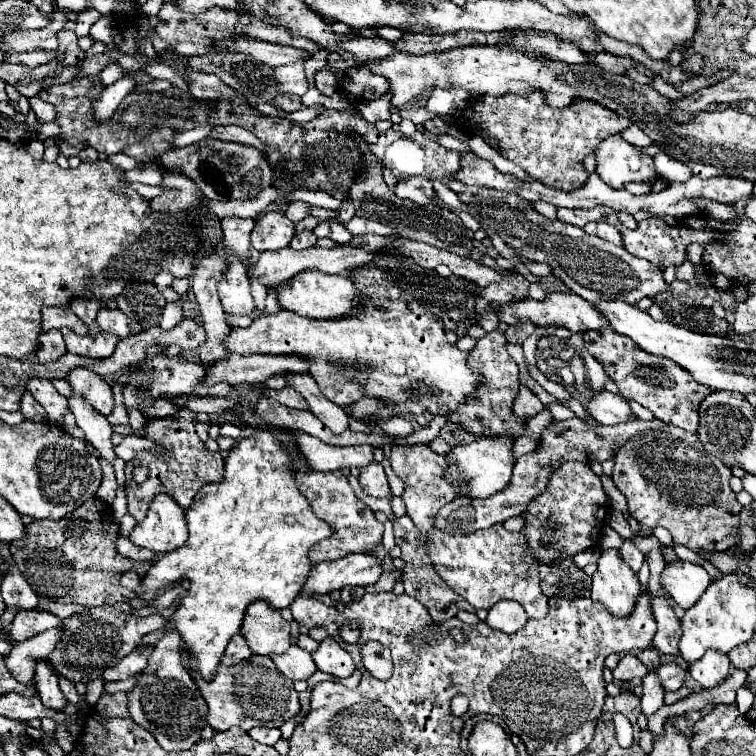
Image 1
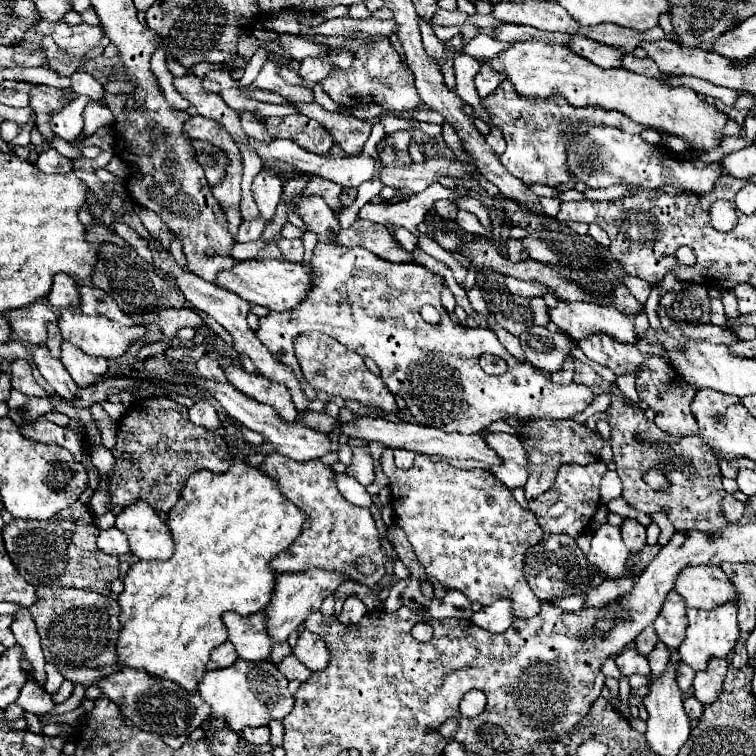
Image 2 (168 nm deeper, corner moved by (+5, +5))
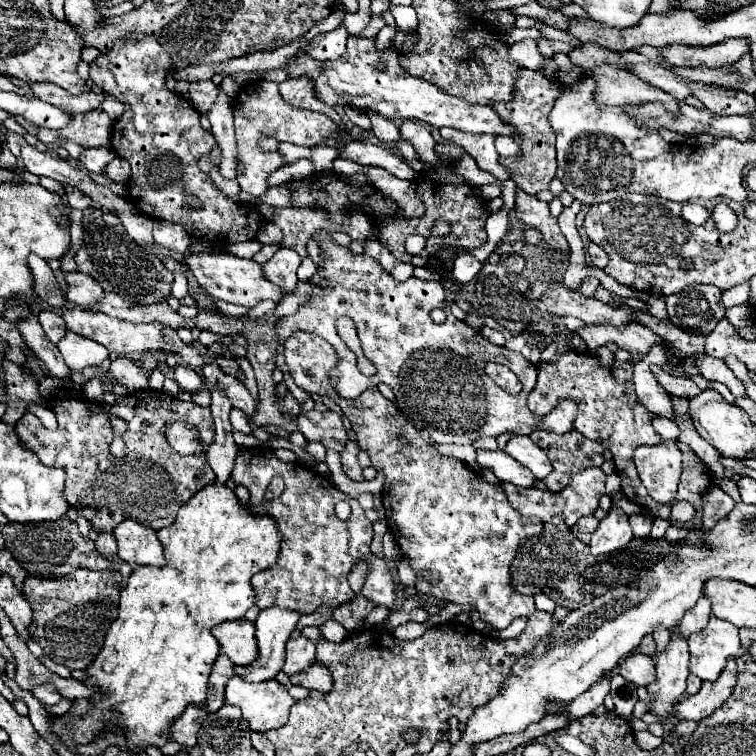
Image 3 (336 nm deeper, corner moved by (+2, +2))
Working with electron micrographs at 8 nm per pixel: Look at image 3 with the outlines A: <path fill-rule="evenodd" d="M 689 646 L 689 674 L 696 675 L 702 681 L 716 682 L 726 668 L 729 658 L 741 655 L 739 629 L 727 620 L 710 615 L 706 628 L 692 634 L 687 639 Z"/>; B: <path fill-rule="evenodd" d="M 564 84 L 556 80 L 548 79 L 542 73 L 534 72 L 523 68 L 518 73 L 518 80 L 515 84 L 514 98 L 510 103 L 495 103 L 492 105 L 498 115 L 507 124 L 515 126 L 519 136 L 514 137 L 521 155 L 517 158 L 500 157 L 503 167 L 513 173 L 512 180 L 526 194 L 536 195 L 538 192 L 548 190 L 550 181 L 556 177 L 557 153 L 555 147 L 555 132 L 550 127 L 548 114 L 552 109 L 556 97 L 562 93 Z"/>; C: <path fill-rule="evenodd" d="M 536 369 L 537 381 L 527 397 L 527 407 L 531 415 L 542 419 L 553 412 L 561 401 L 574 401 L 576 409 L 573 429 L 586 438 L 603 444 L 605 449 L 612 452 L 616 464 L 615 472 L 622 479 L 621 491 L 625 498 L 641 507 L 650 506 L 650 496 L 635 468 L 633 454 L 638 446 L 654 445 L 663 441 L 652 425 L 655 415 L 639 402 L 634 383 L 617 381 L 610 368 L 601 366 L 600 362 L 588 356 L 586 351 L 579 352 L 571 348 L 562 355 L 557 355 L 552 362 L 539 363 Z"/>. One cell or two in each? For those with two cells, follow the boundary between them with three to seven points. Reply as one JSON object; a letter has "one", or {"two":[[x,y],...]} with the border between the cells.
{"A":"one","B":"one","C":"one"}

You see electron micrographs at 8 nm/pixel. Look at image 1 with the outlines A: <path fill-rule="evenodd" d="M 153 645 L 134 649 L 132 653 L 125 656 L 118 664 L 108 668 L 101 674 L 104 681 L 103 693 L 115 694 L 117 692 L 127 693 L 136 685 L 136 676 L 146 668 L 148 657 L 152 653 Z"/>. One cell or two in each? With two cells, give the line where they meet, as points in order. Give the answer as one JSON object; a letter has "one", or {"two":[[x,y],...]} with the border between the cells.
{"A":{"two":[[135,676],[132,675],[126,679],[112,680],[105,683]]}}

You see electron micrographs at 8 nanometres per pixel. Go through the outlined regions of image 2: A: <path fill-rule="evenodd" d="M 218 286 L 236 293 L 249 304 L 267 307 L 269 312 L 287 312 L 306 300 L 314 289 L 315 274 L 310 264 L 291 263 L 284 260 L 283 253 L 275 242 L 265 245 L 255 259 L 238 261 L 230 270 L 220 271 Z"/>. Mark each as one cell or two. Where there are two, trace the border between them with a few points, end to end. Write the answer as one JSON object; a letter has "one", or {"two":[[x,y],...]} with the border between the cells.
{"A":{"two":[[255,258],[269,258],[283,260]]}}

